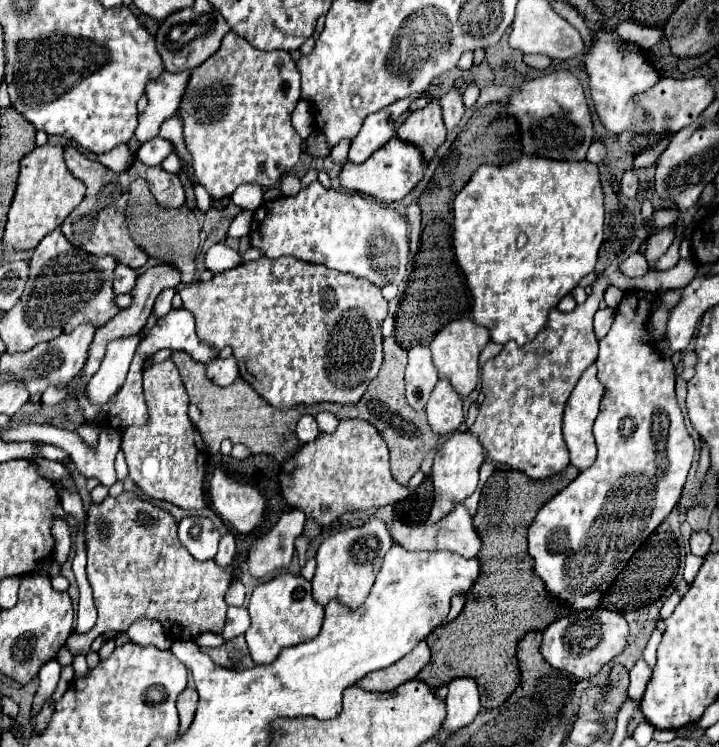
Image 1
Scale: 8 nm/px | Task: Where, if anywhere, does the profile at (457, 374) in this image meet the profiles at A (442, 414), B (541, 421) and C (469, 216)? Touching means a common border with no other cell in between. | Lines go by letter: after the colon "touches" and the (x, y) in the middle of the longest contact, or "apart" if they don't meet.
A: touches (452, 386)
B: touches (480, 376)
C: touches (483, 326)

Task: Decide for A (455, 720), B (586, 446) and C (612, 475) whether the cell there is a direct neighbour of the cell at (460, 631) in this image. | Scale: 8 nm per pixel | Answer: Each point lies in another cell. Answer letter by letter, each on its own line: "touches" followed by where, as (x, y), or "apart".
A: touches (472, 681)
B: touches (575, 467)
C: touches (531, 556)

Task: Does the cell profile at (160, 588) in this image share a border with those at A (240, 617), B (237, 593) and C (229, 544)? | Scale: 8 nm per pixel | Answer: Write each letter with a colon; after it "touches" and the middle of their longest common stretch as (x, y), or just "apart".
A: touches (225, 619)
B: touches (227, 590)
C: touches (220, 566)

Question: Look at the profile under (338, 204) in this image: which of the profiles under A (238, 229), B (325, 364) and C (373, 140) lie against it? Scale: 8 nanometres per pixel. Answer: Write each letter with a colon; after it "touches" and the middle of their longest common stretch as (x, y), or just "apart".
A: touches (251, 223)
B: touches (323, 265)
C: apart

